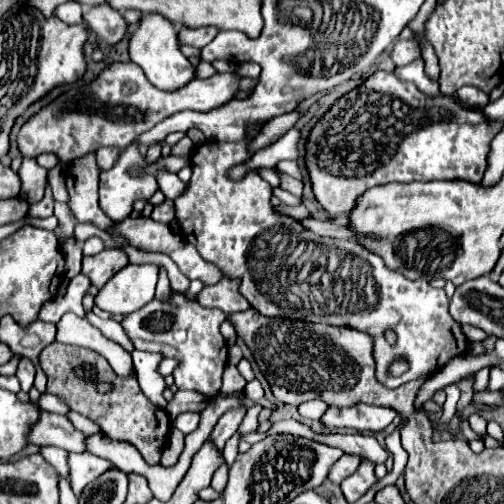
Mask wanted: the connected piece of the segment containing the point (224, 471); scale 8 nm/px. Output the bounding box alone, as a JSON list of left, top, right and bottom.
[212,464,228,494]

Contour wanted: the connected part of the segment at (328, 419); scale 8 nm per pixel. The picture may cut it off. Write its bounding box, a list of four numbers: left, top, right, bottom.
[322,404,398,432]

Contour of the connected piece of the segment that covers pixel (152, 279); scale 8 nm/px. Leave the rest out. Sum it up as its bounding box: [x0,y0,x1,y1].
[94,264,158,314]

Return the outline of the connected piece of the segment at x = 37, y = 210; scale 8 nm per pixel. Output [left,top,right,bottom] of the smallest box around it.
[26,188,54,218]

